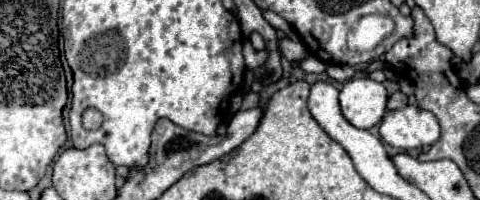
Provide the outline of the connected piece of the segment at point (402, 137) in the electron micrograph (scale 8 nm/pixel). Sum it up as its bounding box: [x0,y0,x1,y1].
[379,105,441,151]

